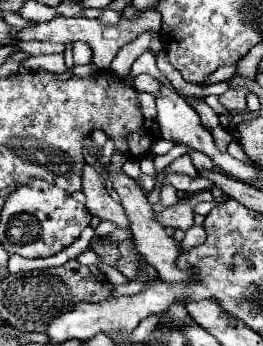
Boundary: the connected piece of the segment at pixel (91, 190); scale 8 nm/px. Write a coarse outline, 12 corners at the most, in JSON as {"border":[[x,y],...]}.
{"border":[[92,163],[82,169],[86,207],[100,219],[128,229],[122,205],[108,195],[102,173]]}

